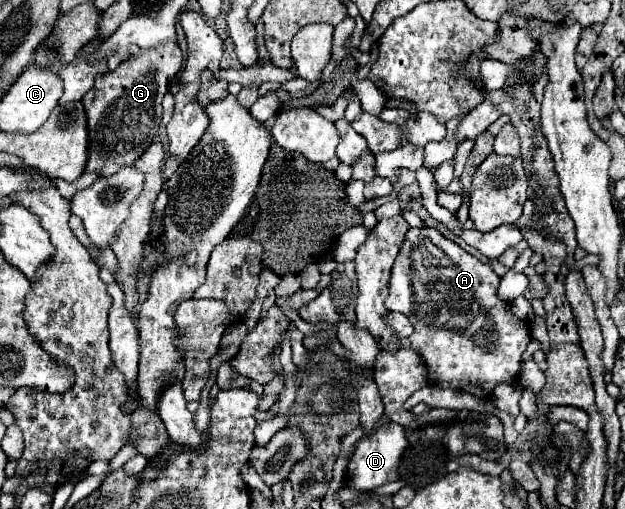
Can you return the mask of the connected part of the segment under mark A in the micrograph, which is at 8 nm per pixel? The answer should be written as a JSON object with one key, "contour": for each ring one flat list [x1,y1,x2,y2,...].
{"contour":[[422,227,422,229,410,229,406,233,406,239,402,243,402,249,396,257,396,263,394,263,394,269,392,269,392,277,390,277,390,295,386,297,384,305,386,309,392,309,392,311,400,311,408,317,408,321,412,323,414,327,414,333,408,337,410,339,410,349,414,349,424,365,426,365,426,371,428,371,428,381,438,387,438,389,486,389,486,395,496,389,496,385,500,383,508,383,508,385,514,385,518,381,518,373,520,373,520,367,522,367,522,353,526,351,528,343,532,341,530,337,530,329,528,329,528,323,518,319,512,311,510,311,510,303,502,301,496,291,498,291,498,283,500,283,500,277,494,273,494,269,482,261,478,261,474,255,466,253,462,247,458,247,454,241,446,239,438,229,430,229,430,227]]}

